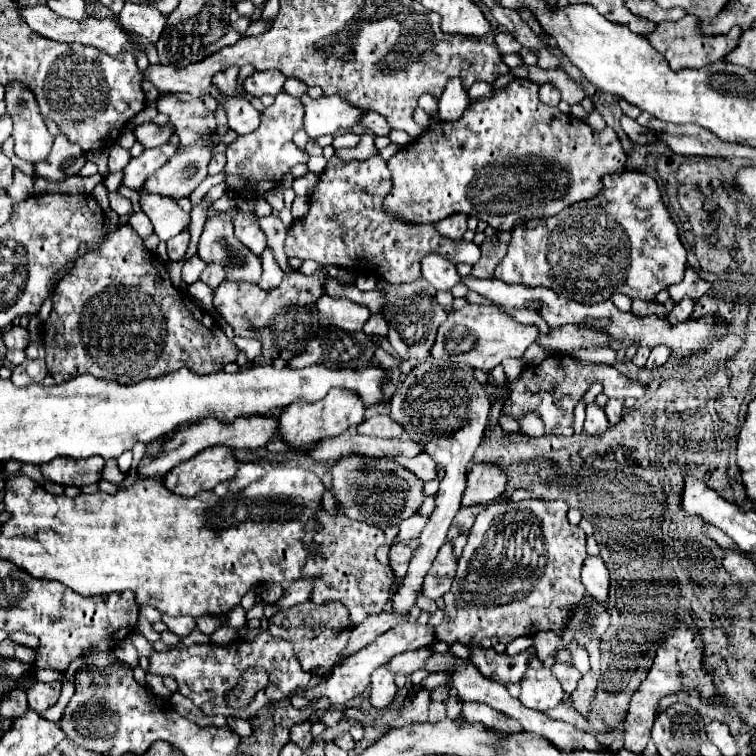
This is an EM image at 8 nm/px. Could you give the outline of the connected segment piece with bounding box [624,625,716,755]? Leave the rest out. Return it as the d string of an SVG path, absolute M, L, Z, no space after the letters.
M680 625L672 637L668 637L654 659L654 665L648 673L648 677L642 681L640 689L634 693L632 703L630 703L630 711L628 717L624 721L624 747L636 755L640 755L646 749L646 743L650 741L650 729L656 717L656 705L660 701L660 697L676 693L676 691L700 691L702 697L712 697L716 693L716 687L712 683L712 677L706 673L706 669L702 667L702 655L704 655L704 645L700 641L700 637L696 635L694 629L688 629L684 625Z

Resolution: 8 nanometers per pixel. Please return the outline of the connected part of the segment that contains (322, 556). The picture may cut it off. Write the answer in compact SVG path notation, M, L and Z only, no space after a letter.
M324 507L316 511L320 529L314 533L314 545L318 551L306 561L302 569L302 579L312 579L312 593L308 601L322 605L324 601L340 601L346 605L352 623L358 625L370 615L384 611L394 583L394 571L376 559L376 549L384 545L384 531L366 521L352 521L336 507L336 513L328 513Z

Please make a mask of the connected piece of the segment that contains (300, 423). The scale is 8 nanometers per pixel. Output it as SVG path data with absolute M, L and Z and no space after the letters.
M330 389L328 395L316 403L296 401L296 405L288 405L288 409L284 409L284 413L280 415L282 441L288 447L302 453L306 447L314 445L320 439L336 437L336 435L348 431L350 427L360 425L364 421L364 411L366 411L364 401L360 401L360 397L356 397L356 393L348 393L346 389Z

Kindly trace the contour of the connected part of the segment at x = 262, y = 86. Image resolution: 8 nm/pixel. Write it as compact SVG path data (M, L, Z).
M256 71L250 75L244 83L246 91L252 97L264 97L264 95L278 95L284 91L286 77L280 71Z

